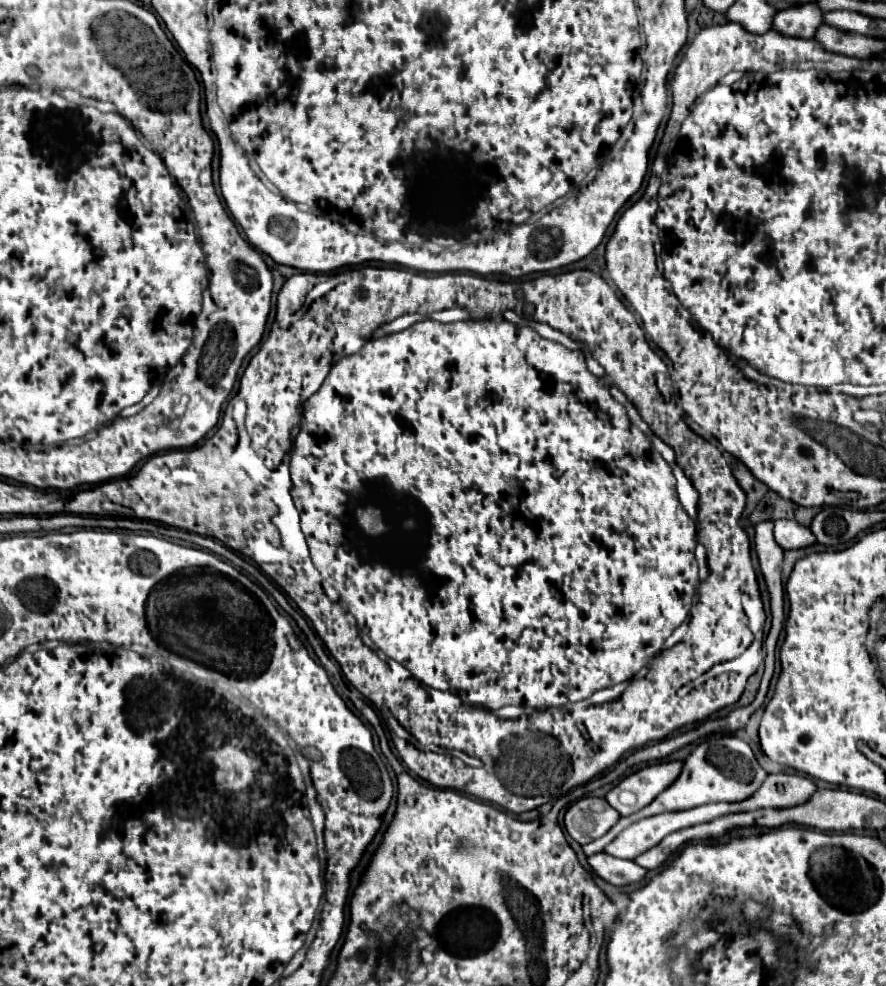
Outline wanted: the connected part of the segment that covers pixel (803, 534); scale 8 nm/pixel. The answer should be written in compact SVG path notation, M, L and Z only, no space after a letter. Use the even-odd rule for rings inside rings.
M780 519L774 523L774 539L784 551L804 549L816 543L816 537L808 527L800 527L798 523L788 523L788 519Z

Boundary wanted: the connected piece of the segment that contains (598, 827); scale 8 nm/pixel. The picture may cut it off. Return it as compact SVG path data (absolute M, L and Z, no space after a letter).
M586 797L576 801L564 815L564 825L568 835L580 845L590 843L596 837L602 837L620 815L600 797Z

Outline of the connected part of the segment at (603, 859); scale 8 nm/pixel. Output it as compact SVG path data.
M608 853L590 855L588 865L592 867L592 871L598 877L602 877L604 881L608 881L610 885L616 885L616 887L628 885L628 883L638 883L646 875L646 869L642 869L634 861L622 861Z

